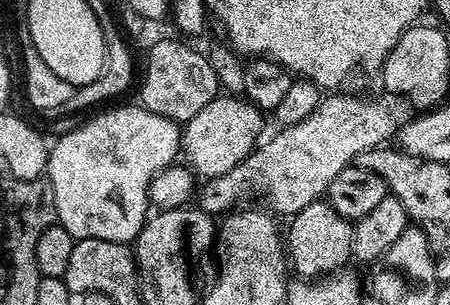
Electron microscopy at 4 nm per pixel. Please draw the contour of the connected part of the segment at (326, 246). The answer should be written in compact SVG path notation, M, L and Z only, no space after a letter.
M321 199L302 207L302 211L291 214L292 226L286 229L286 253L290 265L304 279L319 279L329 273L343 270L352 257L353 222L348 221L327 200Z

